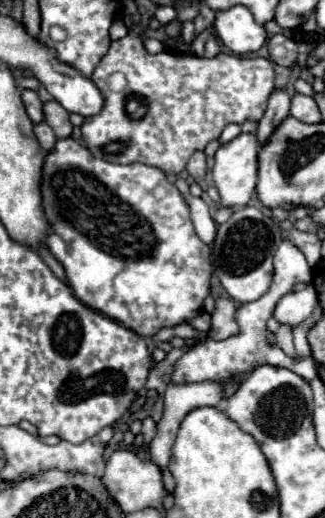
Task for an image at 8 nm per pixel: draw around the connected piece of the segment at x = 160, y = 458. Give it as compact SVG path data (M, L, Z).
M235 373L231 375L227 381L201 381L201 383L169 383L167 385L167 391L165 391L165 409L163 409L163 417L161 421L157 423L157 435L155 439L151 441L151 457L153 461L163 469L163 481L165 481L165 489L169 493L173 493L173 477L171 473L167 471L167 463L169 463L169 457L171 457L171 445L175 441L175 435L177 435L177 429L179 429L179 423L181 419L197 409L197 407L207 407L207 405L217 405L221 399L225 399L225 389L227 389L227 383L241 383L243 381L243 375Z

